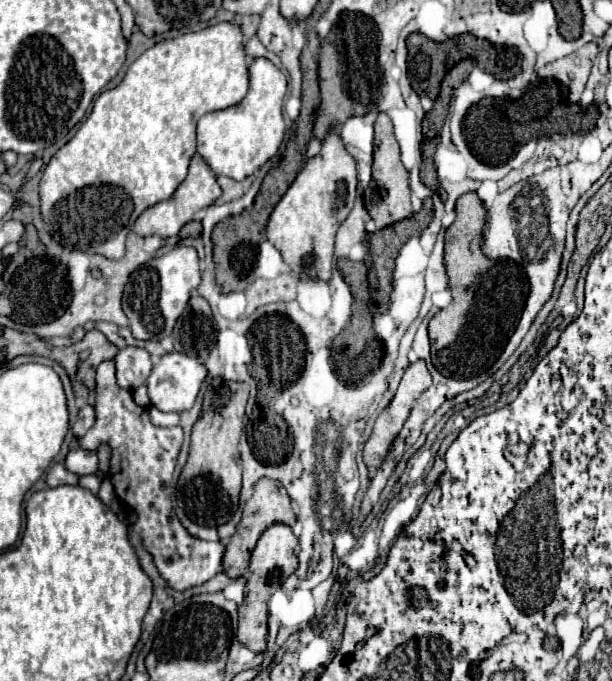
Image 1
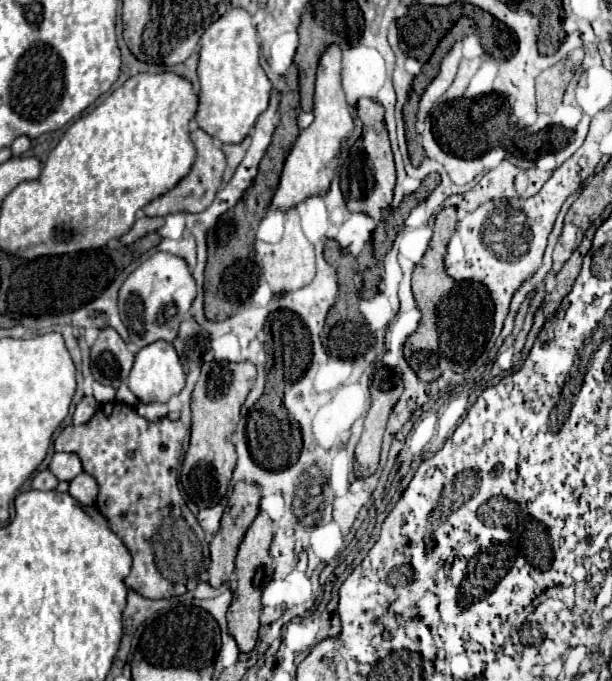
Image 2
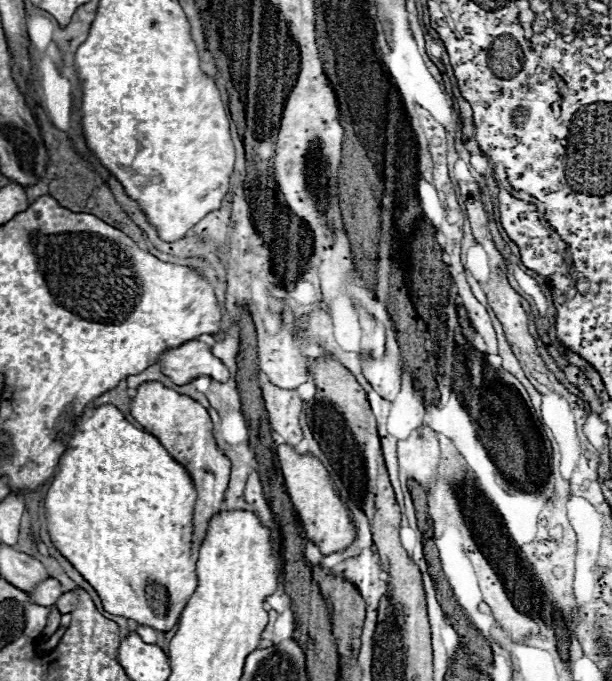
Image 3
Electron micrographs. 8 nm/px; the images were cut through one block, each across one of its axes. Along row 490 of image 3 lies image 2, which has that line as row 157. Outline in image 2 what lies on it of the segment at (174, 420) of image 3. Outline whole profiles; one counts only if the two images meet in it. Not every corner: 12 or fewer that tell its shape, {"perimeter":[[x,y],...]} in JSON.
{"perimeter":[[200,128],[198,156],[176,188],[152,200],[146,216],[202,212],[212,204],[226,156]]}

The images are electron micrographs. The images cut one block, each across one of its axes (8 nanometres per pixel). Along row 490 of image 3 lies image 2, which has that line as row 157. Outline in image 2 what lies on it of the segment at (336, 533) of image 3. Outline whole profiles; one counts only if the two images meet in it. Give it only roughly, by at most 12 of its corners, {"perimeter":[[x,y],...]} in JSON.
{"perimeter":[[340,46],[316,74],[314,122],[290,150],[270,208],[330,190],[354,124],[340,86]]}

